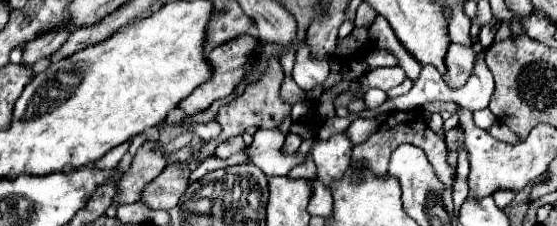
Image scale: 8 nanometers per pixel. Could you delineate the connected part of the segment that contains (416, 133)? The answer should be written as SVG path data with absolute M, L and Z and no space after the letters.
M394 111L394 113L390 113L390 115L380 123L378 131L376 131L368 141L364 141L364 143L360 143L360 145L354 145L354 149L352 149L352 159L354 159L354 161L362 161L362 159L364 159L364 161L368 161L372 173L384 175L386 169L388 169L388 155L390 155L398 145L402 145L402 143L412 143L412 145L424 149L424 153L426 153L426 157L430 159L430 163L432 163L436 175L440 177L440 181L444 181L448 187L454 185L454 169L452 169L452 167L448 165L448 161L446 161L446 145L444 145L444 141L442 141L438 135L434 135L432 129L428 129L428 125L424 123L422 115L420 115L420 113L414 113L414 111L408 111L408 113Z

